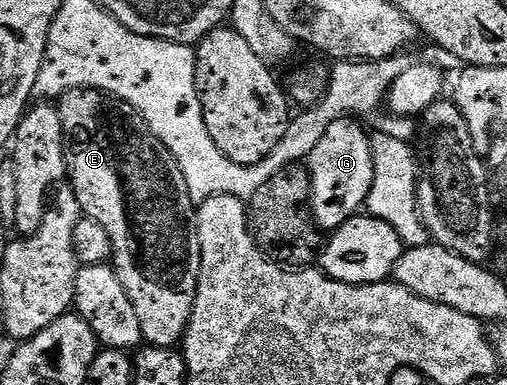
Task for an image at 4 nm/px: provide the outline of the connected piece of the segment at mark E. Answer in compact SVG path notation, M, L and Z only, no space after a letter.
M73 88L61 95L60 99L56 101L55 107L65 135L65 166L68 187L73 189L75 198L79 198L82 213L88 219L99 222L99 226L103 226L103 230L107 230L107 238L111 238L111 246L113 247L111 264L117 273L119 282L123 282L123 290L127 290L127 298L131 298L131 306L135 306L135 315L139 317L142 341L150 348L177 348L185 339L185 331L195 306L197 283L201 273L201 251L197 237L195 202L187 190L187 178L183 178L183 170L179 170L179 162L170 154L167 146L163 146L159 142L159 138L155 138L155 134L145 123L143 117L126 100L119 100L116 96L101 92L98 88Z

